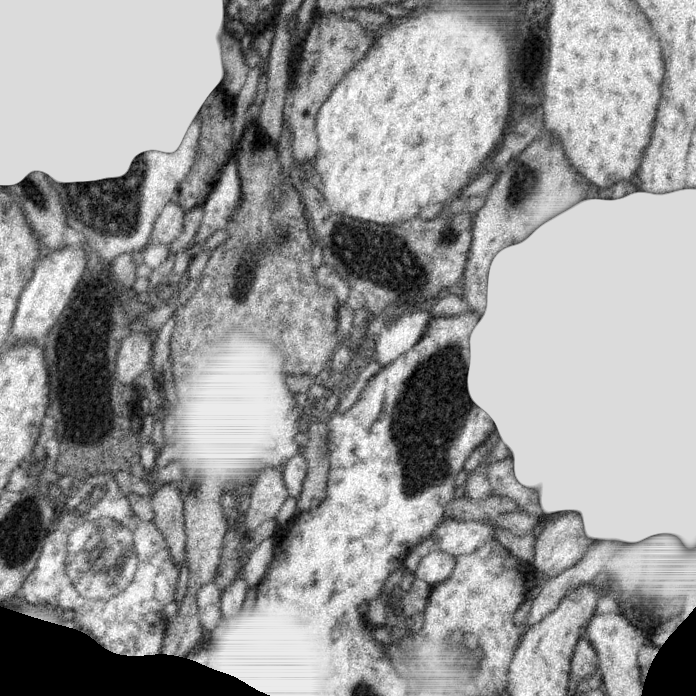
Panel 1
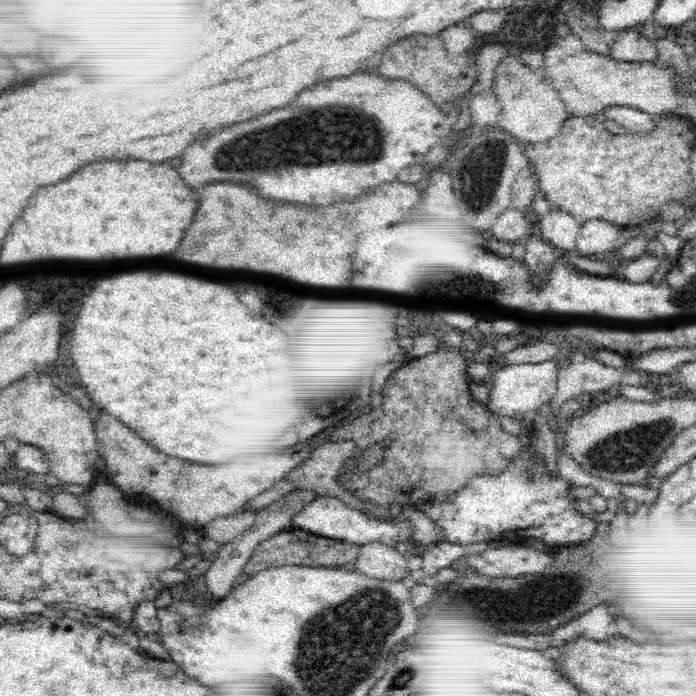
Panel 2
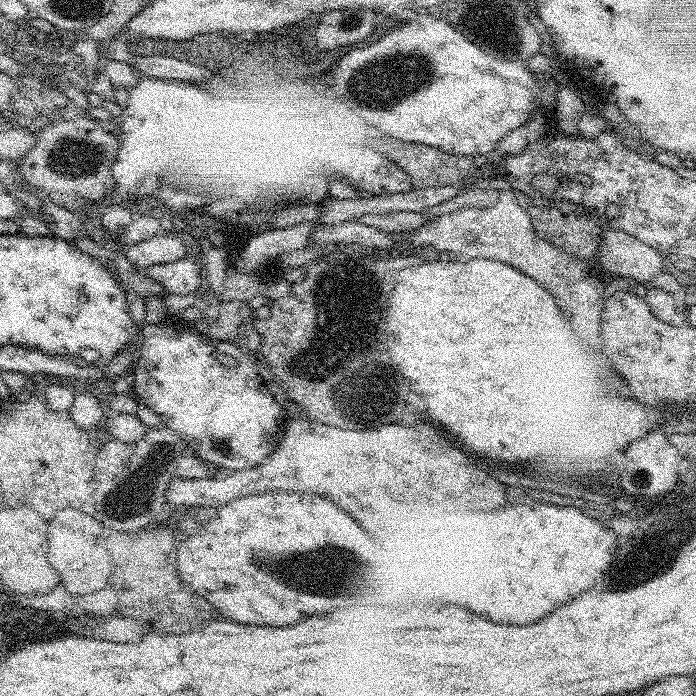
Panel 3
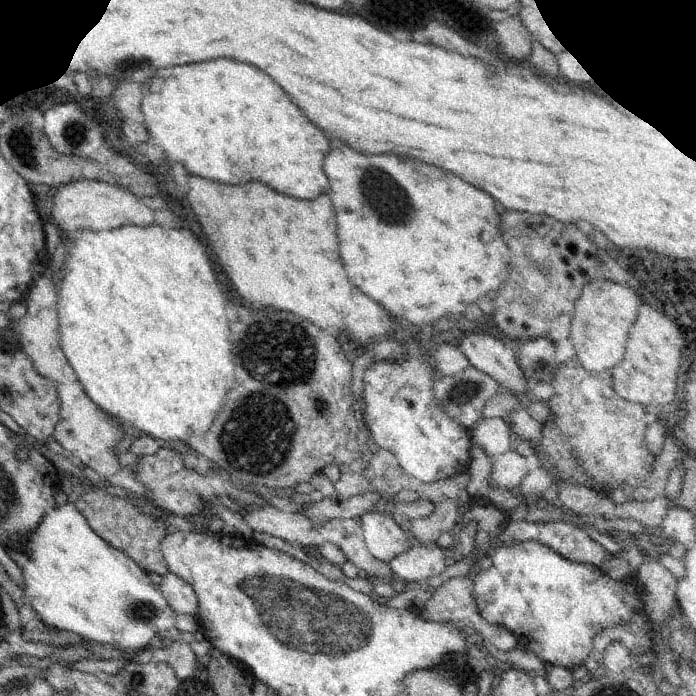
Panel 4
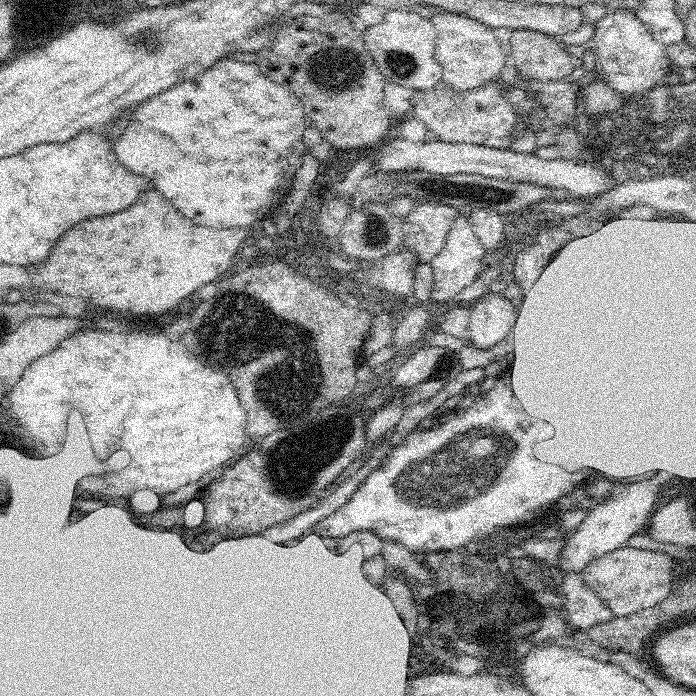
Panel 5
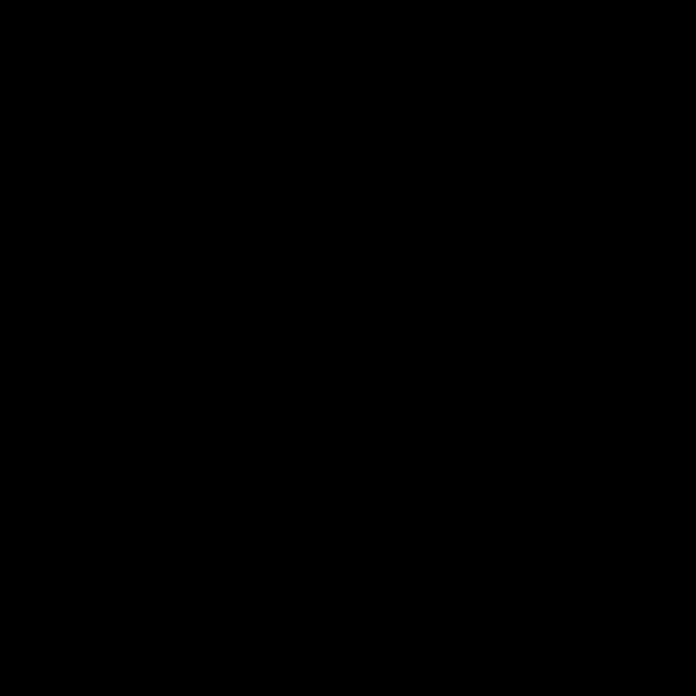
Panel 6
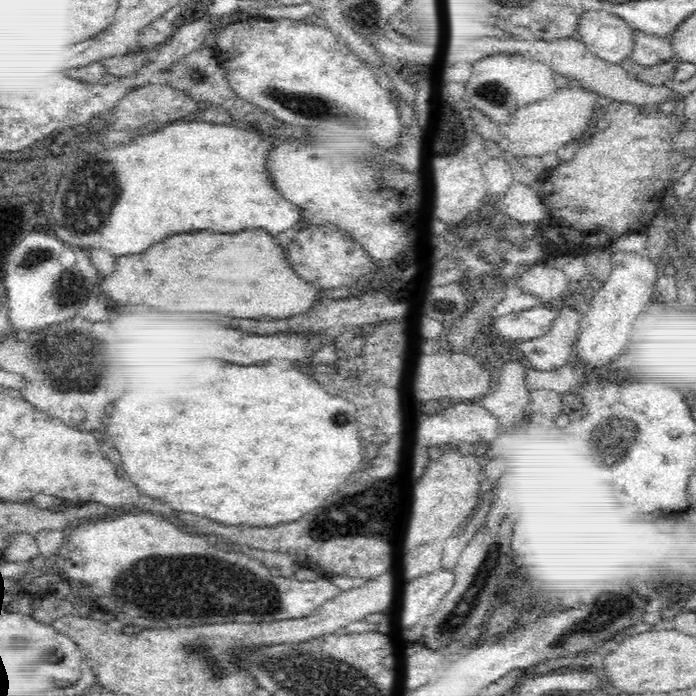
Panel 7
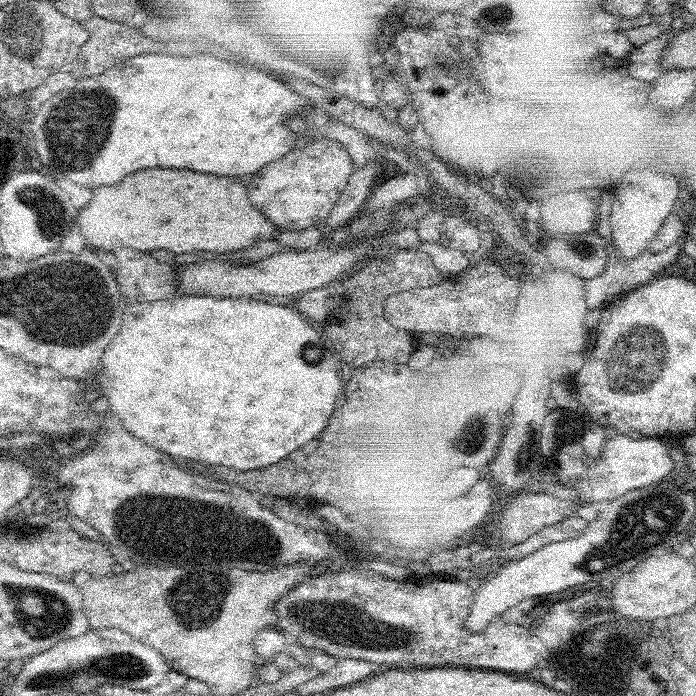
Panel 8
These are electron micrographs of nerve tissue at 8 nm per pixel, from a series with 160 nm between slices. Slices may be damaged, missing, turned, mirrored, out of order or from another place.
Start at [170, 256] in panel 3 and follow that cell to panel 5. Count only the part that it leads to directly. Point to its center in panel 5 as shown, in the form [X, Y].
[492, 318]

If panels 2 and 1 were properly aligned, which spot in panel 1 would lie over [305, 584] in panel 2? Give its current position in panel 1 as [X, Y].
[178, 162]

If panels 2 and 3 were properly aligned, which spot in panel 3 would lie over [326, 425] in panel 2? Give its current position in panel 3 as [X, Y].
[369, 263]

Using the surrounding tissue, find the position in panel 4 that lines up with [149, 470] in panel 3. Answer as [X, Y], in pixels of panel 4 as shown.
[503, 378]

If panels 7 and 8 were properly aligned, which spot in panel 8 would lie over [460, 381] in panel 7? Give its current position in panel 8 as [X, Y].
[484, 311]

